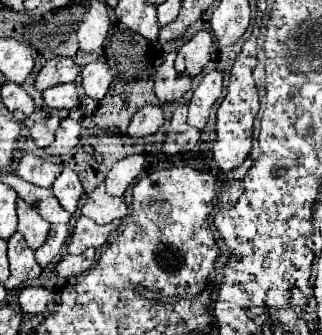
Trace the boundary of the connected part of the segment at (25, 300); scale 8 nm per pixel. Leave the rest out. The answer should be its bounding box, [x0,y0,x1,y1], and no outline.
[20,288,55,314]

